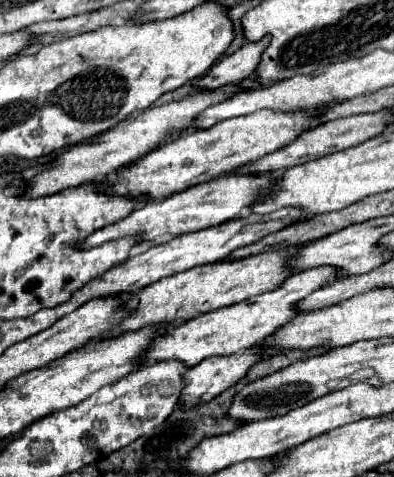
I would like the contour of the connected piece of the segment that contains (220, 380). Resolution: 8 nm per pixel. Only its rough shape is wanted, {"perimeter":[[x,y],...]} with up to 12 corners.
{"perimeter":[[267,346],[213,356],[185,372],[179,402],[201,404],[271,356]]}

